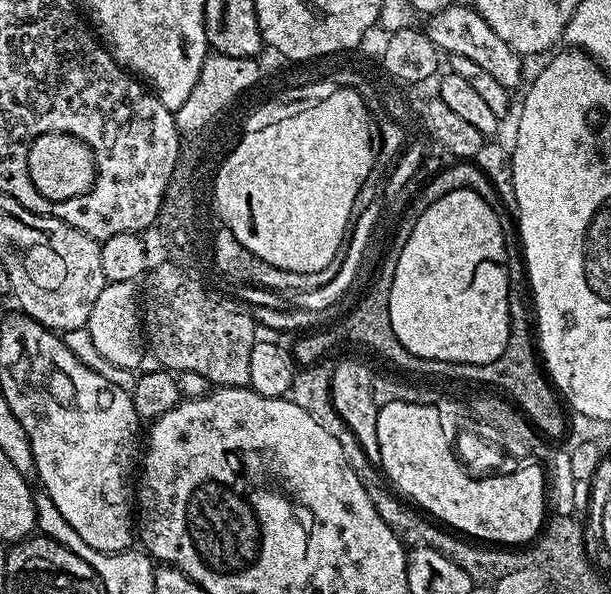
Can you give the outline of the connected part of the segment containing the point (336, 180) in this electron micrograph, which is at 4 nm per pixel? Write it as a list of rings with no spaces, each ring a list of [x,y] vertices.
[[[338,86],[338,95],[331,96],[330,100],[326,100],[324,104],[318,106],[318,108],[311,108],[310,111],[302,113],[300,116],[294,116],[290,120],[282,120],[281,123],[273,124],[273,127],[266,128],[266,132],[256,132],[251,135],[249,139],[245,140],[241,148],[238,148],[237,152],[234,152],[234,156],[230,157],[229,163],[222,168],[222,174],[218,180],[218,201],[216,201],[216,212],[219,214],[219,218],[225,224],[228,230],[232,230],[234,240],[240,242],[240,246],[244,246],[244,250],[252,250],[252,254],[256,254],[258,258],[264,258],[264,262],[272,262],[272,266],[281,266],[284,270],[300,270],[301,272],[307,272],[308,270],[321,270],[323,266],[328,266],[328,262],[332,262],[332,258],[336,258],[336,250],[340,246],[342,240],[347,239],[348,233],[346,227],[350,221],[350,215],[352,214],[352,206],[356,202],[356,198],[360,194],[360,190],[364,186],[364,182],[368,178],[368,174],[374,169],[374,162],[376,159],[376,132],[370,129],[370,112],[371,109],[362,100],[362,96],[355,88],[349,86]]]

